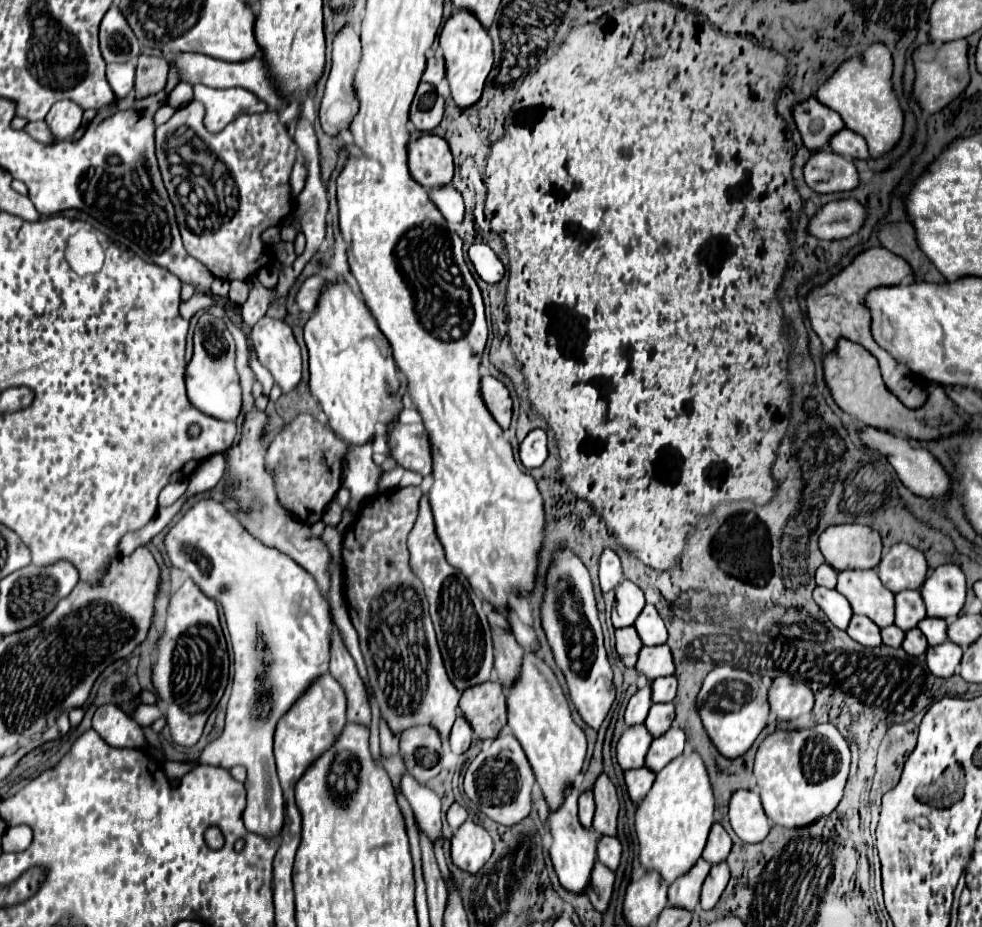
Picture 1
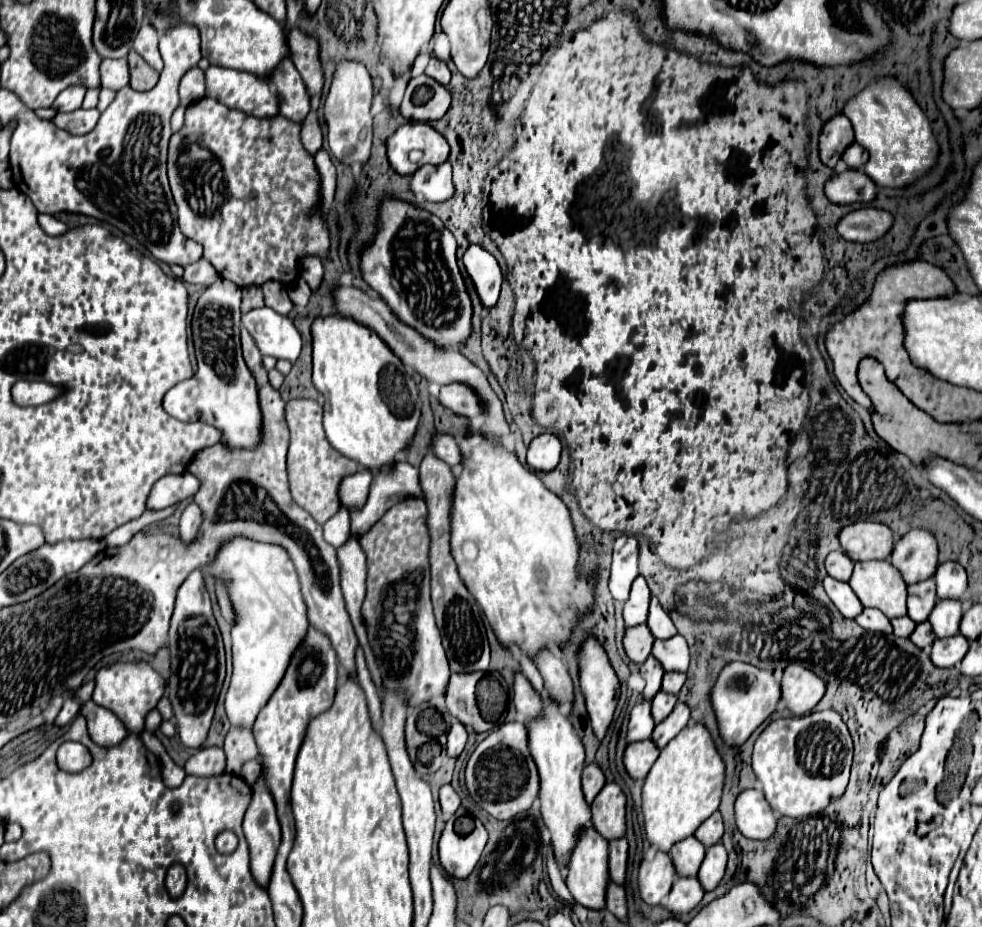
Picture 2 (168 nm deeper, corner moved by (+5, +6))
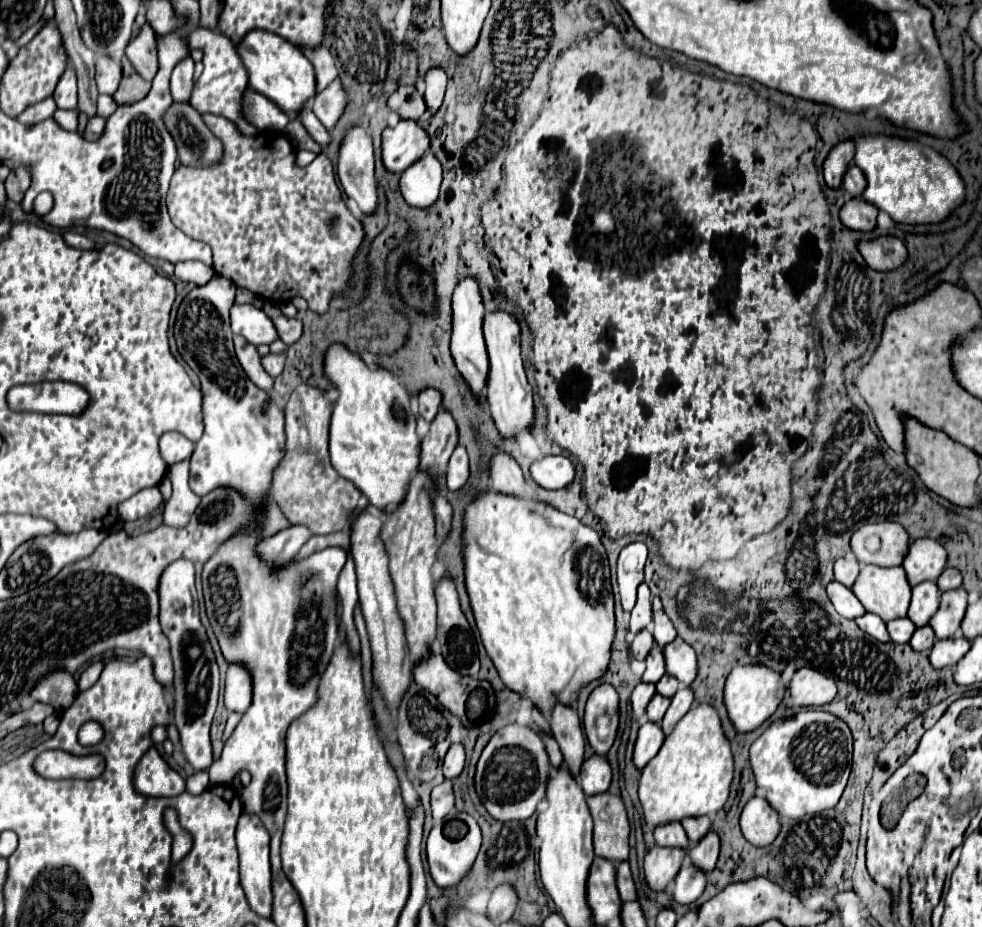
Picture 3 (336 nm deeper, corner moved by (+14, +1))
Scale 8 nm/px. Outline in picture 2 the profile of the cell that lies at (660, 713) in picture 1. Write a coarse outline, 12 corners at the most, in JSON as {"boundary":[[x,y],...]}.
{"boundary":[[658,692],[652,700],[654,722],[662,722],[676,706],[674,694]]}

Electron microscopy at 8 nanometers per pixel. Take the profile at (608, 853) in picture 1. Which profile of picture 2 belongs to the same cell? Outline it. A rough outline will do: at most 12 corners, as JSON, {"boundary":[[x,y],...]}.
{"boundary":[[628,840],[610,842],[610,878],[626,880]]}

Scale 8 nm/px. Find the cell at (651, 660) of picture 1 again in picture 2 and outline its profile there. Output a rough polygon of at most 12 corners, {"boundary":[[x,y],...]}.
{"boundary":[[684,636],[656,640],[652,656],[664,670],[686,672],[690,650]]}

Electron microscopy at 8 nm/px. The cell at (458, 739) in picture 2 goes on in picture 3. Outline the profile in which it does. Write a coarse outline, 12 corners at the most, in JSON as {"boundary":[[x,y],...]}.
{"boundary":[[453,743],[443,761],[447,779],[457,777],[465,765],[461,743]]}

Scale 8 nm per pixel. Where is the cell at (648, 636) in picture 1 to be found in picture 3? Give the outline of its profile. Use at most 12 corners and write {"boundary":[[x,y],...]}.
{"boundary":[[653,597],[653,637],[665,647],[677,637],[673,623]]}

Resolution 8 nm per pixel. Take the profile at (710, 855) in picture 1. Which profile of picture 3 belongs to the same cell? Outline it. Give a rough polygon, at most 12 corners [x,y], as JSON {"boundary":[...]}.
{"boundary":[[687,817],[681,825],[689,843],[711,831],[709,817]]}

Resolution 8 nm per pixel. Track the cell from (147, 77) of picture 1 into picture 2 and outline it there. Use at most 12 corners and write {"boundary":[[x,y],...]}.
{"boundary":[[134,50],[128,54],[130,86],[150,90],[158,72]]}

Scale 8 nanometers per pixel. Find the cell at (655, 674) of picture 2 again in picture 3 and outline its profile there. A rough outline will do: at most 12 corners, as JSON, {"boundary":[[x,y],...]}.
{"boundary":[[657,643],[649,651],[643,683],[657,683],[665,673],[663,651]]}

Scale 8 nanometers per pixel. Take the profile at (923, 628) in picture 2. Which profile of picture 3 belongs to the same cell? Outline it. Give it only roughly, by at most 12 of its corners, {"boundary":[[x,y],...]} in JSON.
{"boundary":[[929,625],[915,629],[909,645],[915,651],[933,647],[935,633]]}

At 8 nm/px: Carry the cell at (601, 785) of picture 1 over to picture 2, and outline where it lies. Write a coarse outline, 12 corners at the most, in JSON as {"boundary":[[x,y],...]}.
{"boundary":[[606,784],[592,824],[606,840],[626,836],[626,796]]}

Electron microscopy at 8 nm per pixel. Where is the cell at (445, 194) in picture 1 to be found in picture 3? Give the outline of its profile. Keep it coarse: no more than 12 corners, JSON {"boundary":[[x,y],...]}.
{"boundary":[[429,151],[399,181],[405,203],[431,207],[441,163]]}

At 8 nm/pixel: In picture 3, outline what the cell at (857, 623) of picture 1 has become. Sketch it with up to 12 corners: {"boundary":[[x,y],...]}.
{"boundary":[[873,613],[857,617],[855,623],[871,637],[889,641],[885,623]]}

